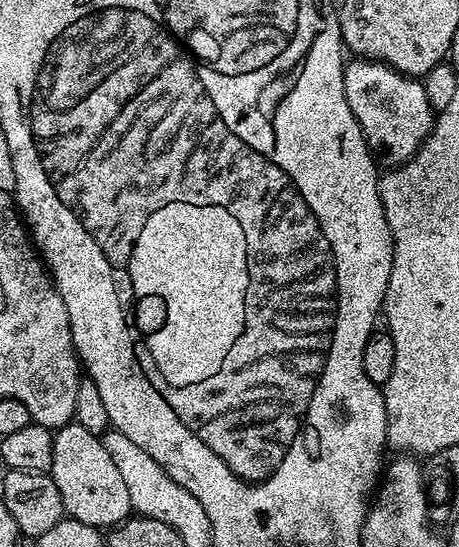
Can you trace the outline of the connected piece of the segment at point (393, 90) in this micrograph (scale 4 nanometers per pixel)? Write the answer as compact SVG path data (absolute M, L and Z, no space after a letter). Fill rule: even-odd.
M351 58L343 69L345 98L357 118L365 142L376 161L383 166L398 166L412 160L431 132L437 115L425 94L422 79L405 76L378 60Z

